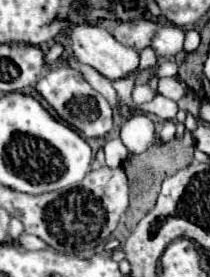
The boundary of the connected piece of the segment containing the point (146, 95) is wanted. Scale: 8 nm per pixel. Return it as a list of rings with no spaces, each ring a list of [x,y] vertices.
[[[135,85],[135,89],[133,89],[133,101],[139,105],[151,101],[155,95],[157,95],[157,91],[153,91],[151,87],[145,87],[145,85]]]

